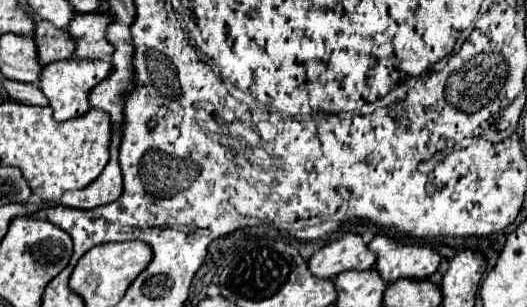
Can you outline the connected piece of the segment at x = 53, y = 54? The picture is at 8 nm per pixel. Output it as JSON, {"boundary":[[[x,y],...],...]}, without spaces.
{"boundary":[[[38,21],[34,41],[42,65],[74,57],[74,41],[70,39],[70,33],[66,29],[54,27],[50,21]]]}

